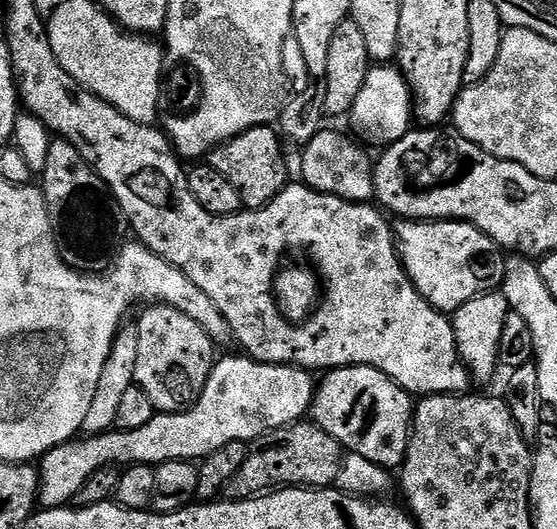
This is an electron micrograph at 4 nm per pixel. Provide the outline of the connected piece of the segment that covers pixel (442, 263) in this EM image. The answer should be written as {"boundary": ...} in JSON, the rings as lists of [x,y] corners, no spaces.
{"boundary":[[[403,218],[396,222],[392,228],[403,269],[417,292],[436,311],[452,313],[467,305],[467,301],[500,288],[505,279],[506,252],[475,225]]]}

